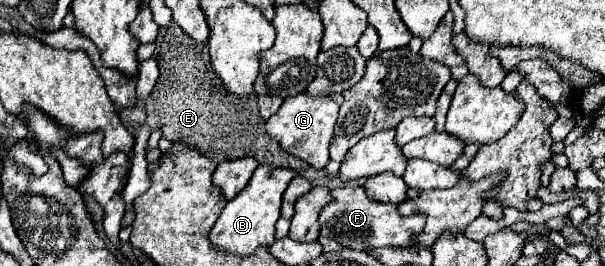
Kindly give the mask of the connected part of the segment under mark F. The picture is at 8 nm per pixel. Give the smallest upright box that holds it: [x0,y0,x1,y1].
[320,187,424,249]

